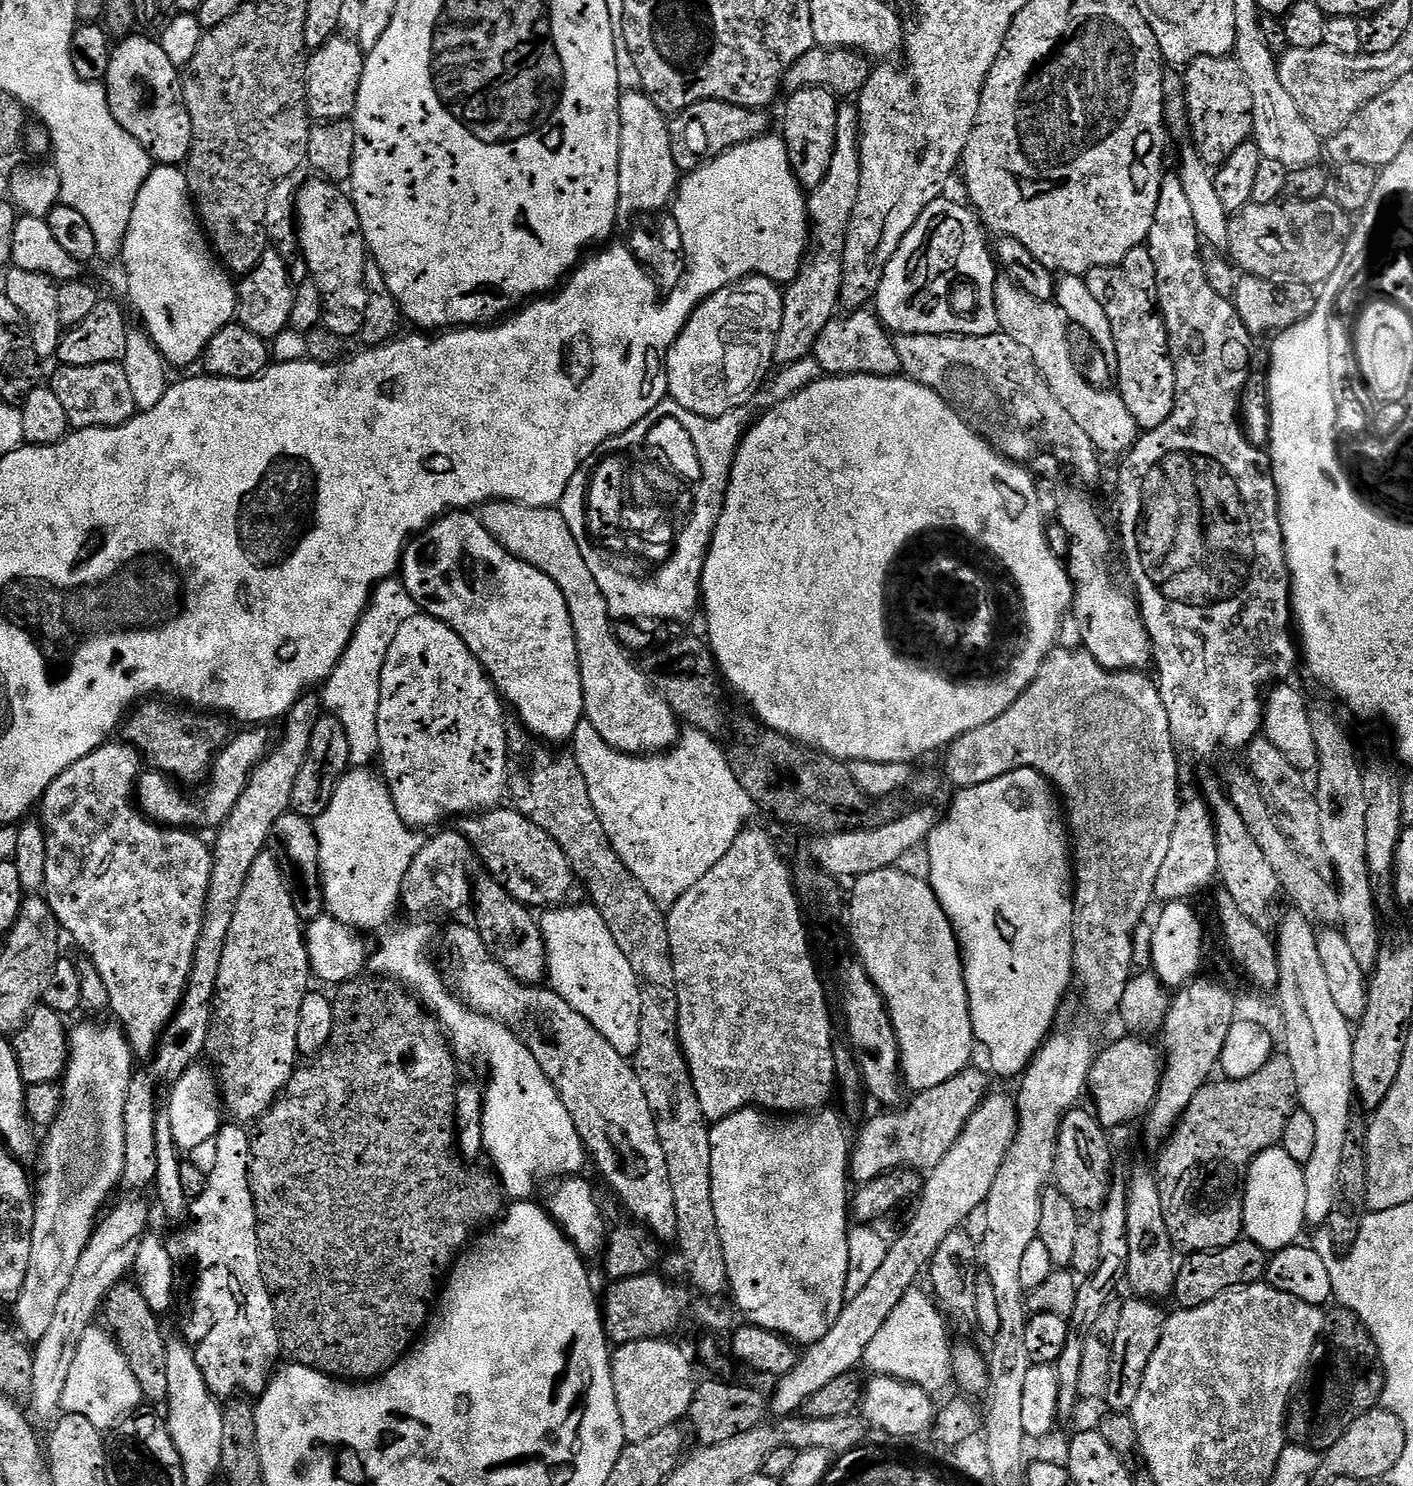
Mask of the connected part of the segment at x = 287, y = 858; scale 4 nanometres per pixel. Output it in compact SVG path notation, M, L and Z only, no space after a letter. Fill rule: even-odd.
M291 810L284 812L282 818L278 818L278 822L274 822L272 827L270 851L278 862L278 870L282 870L286 890L290 890L294 910L298 910L300 921L311 922L325 915L323 890L320 882L319 844L313 821Z

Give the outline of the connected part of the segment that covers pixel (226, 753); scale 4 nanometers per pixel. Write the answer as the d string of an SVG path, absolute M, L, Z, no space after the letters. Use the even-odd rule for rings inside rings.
M248 726L240 730L244 732L238 733L237 736L235 733L229 739L212 762L210 775L206 780L208 789L201 794L200 801L183 796L180 793L182 791L181 785L165 776L163 772L144 770L136 779L135 803L149 820L155 820L157 824L162 824L165 828L191 826L196 830L201 830L200 828L219 829L226 817L234 810L238 798L242 798L242 790L246 790L250 774L264 761L270 751L268 730L264 726Z

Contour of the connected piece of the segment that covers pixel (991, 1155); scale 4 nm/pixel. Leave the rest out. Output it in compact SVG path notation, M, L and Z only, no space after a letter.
M993 1091L991 1094L985 1096L983 1102L974 1110L974 1114L970 1114L970 1118L966 1122L966 1126L960 1132L960 1136L957 1137L955 1142L945 1152L944 1157L935 1164L927 1173L926 1179L923 1181L923 1191L918 1196L918 1202L920 1205L916 1208L916 1213L912 1216L912 1221L904 1228L904 1233L897 1238L896 1241L891 1241L886 1258L882 1262L882 1266L878 1266L878 1270L874 1270L874 1275L871 1276L870 1282L866 1282L866 1286L862 1286L862 1290L858 1290L858 1294L854 1294L844 1305L842 1314L838 1314L838 1322L834 1322L834 1326L830 1326L830 1330L826 1334L826 1338L822 1338L816 1344L807 1345L806 1351L801 1355L800 1361L794 1366L794 1370L790 1370L790 1374L779 1377L778 1383L780 1384L776 1388L776 1393L771 1393L770 1396L770 1408L777 1417L790 1416L799 1413L803 1409L804 1405L808 1403L810 1397L814 1394L818 1394L818 1390L822 1390L822 1386L827 1386L828 1383L834 1382L834 1378L842 1378L857 1371L861 1367L864 1355L866 1354L866 1346L870 1346L870 1342L874 1342L874 1337L878 1335L878 1330L882 1330L882 1326L886 1326L886 1318L890 1318L890 1314L894 1314L894 1306L898 1306L898 1302L902 1302L902 1298L907 1292L913 1291L917 1287L916 1279L920 1276L920 1271L927 1269L932 1263L934 1254L938 1250L938 1246L942 1244L942 1238L946 1238L946 1234L955 1232L961 1227L960 1224L972 1211L979 1209L983 1205L984 1201L988 1199L990 1194L990 1186L994 1186L994 1178L998 1178L998 1170L1002 1166L1002 1162L1006 1158L1008 1148L1012 1145L1012 1140L1016 1136L1016 1102L1011 1095L1007 1096L1004 1092Z

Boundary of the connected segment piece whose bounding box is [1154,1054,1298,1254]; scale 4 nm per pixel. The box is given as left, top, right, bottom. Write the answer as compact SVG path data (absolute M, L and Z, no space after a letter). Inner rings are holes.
M1287 1054L1272 1055L1266 1062L1266 1066L1262 1066L1262 1070L1258 1070L1258 1074L1250 1074L1241 1080L1224 1078L1221 1081L1221 1084L1216 1084L1217 1082L1206 1083L1202 1086L1202 1090L1198 1090L1198 1094L1194 1094L1194 1102L1190 1102L1190 1106L1186 1106L1186 1110L1182 1114L1180 1121L1176 1123L1176 1128L1171 1136L1168 1137L1163 1147L1159 1149L1158 1155L1160 1157L1156 1160L1156 1168L1154 1167L1155 1175L1158 1177L1156 1185L1162 1198L1162 1214L1166 1220L1166 1230L1172 1239L1173 1248L1184 1254L1216 1252L1219 1248L1235 1244L1237 1240L1241 1239L1244 1231L1243 1187L1248 1175L1248 1167L1252 1165L1254 1158L1258 1158L1258 1154L1262 1154L1267 1148L1277 1147L1283 1141L1286 1122L1298 1108L1296 1083L1294 1082L1294 1066L1290 1066L1290 1058Z

